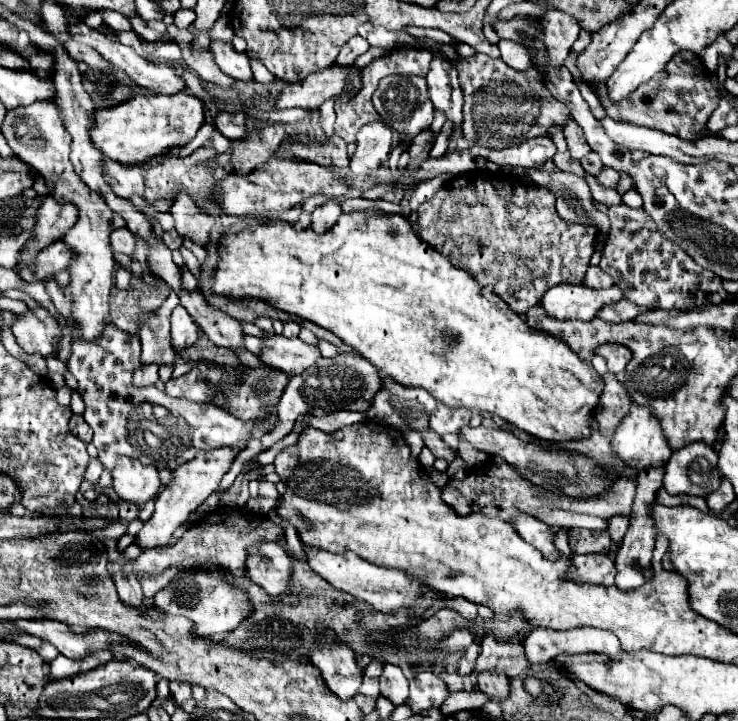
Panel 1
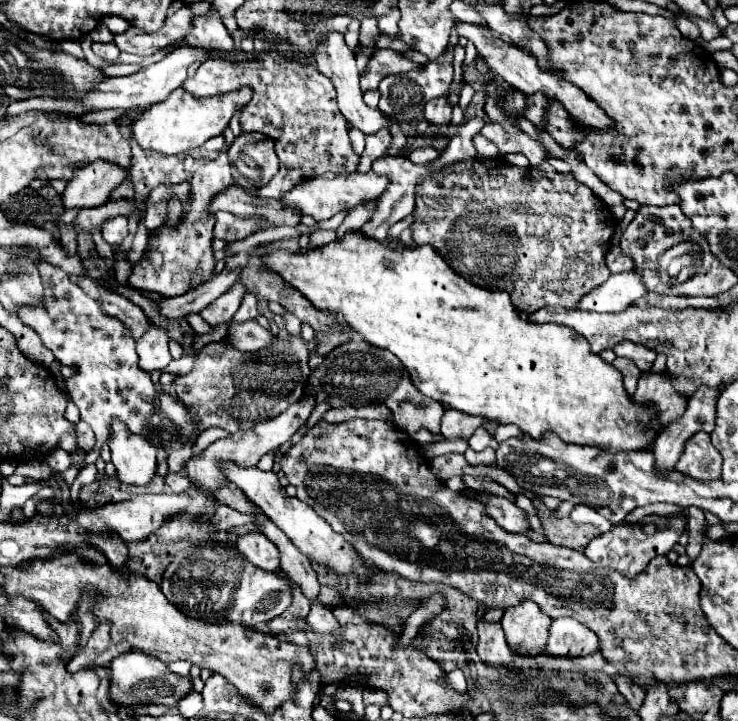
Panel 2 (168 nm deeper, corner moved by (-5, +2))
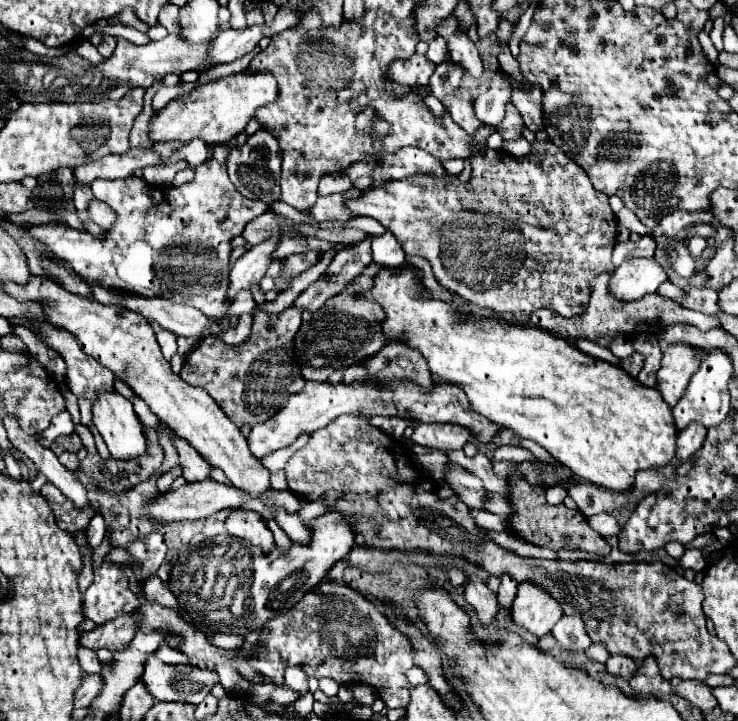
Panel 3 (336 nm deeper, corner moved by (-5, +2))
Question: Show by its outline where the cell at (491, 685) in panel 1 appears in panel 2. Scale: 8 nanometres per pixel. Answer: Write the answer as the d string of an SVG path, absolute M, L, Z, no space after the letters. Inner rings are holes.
M477 620L477 630L479 630L479 644L477 652L483 660L487 662L507 662L513 656L513 650L509 648L501 622L487 622L487 620Z

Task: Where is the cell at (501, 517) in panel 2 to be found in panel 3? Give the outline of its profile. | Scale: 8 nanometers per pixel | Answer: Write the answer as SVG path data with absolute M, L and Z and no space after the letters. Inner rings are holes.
M449 462L449 470L445 474L445 482L455 490L455 494L459 498L463 498L463 502L469 508L483 510L487 490L481 486L481 480L477 476L473 476L467 470L463 470L459 464Z

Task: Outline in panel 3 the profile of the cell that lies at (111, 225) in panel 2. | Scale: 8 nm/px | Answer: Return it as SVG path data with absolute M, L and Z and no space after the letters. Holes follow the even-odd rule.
M91 200L91 204L89 204L89 214L91 214L91 220L95 222L95 224L99 224L103 230L109 230L115 222L117 222L117 214L115 214L115 210L111 210L107 204L103 204L103 202L99 202L99 200Z

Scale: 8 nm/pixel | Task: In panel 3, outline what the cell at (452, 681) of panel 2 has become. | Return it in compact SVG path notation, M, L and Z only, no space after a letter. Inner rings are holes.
M414 666L411 670L407 671L407 679L412 686L427 684L429 681L426 673L417 666Z

